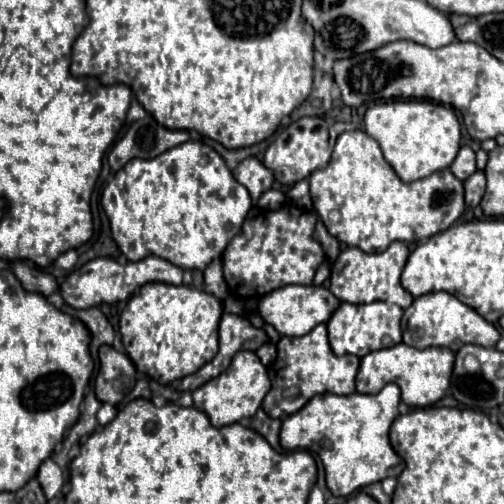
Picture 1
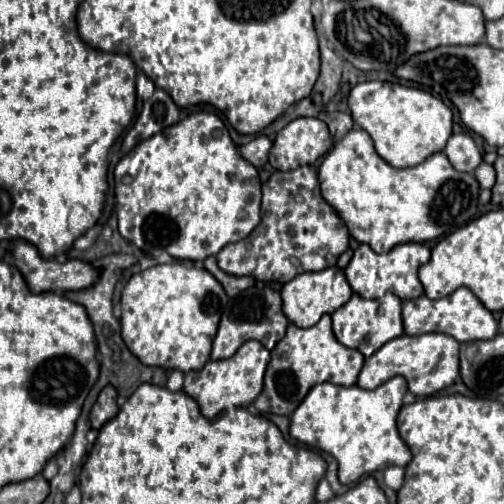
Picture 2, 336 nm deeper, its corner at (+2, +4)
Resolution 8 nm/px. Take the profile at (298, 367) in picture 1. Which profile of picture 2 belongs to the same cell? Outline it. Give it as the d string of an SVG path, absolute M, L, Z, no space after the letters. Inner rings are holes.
M328 314L322 316L322 320L310 328L298 328L290 324L286 336L272 350L272 360L264 376L264 388L256 398L254 406L262 414L290 416L294 408L298 408L298 404L304 400L308 390L320 382L354 386L362 370L362 364L364 364L364 356L358 350L338 344Z

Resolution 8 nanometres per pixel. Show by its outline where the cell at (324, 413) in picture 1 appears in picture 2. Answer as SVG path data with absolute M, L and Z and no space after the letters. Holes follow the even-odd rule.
M402 376L390 378L376 390L364 390L358 386L336 386L322 382L314 386L302 404L290 416L290 436L310 448L332 454L338 462L338 480L342 484L354 484L362 476L388 466L404 468L410 460L410 448L398 434L396 416L402 408L402 398L408 386Z

